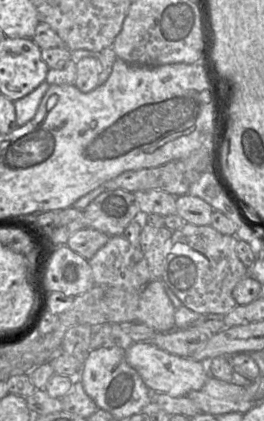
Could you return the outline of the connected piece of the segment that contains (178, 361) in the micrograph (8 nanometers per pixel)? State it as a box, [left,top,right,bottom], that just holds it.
[125,342,209,396]

